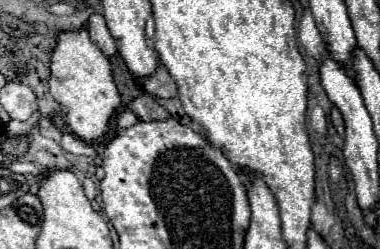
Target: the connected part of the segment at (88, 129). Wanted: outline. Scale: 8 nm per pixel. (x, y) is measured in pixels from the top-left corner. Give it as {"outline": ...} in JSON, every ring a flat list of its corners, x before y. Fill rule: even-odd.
{"outline":[[87,30,65,32,59,36,57,48,51,56,51,96,61,104,65,114,63,124,71,132,85,140,97,142,109,130,109,118,121,104,121,96,111,76,111,64,107,56,89,40]]}

